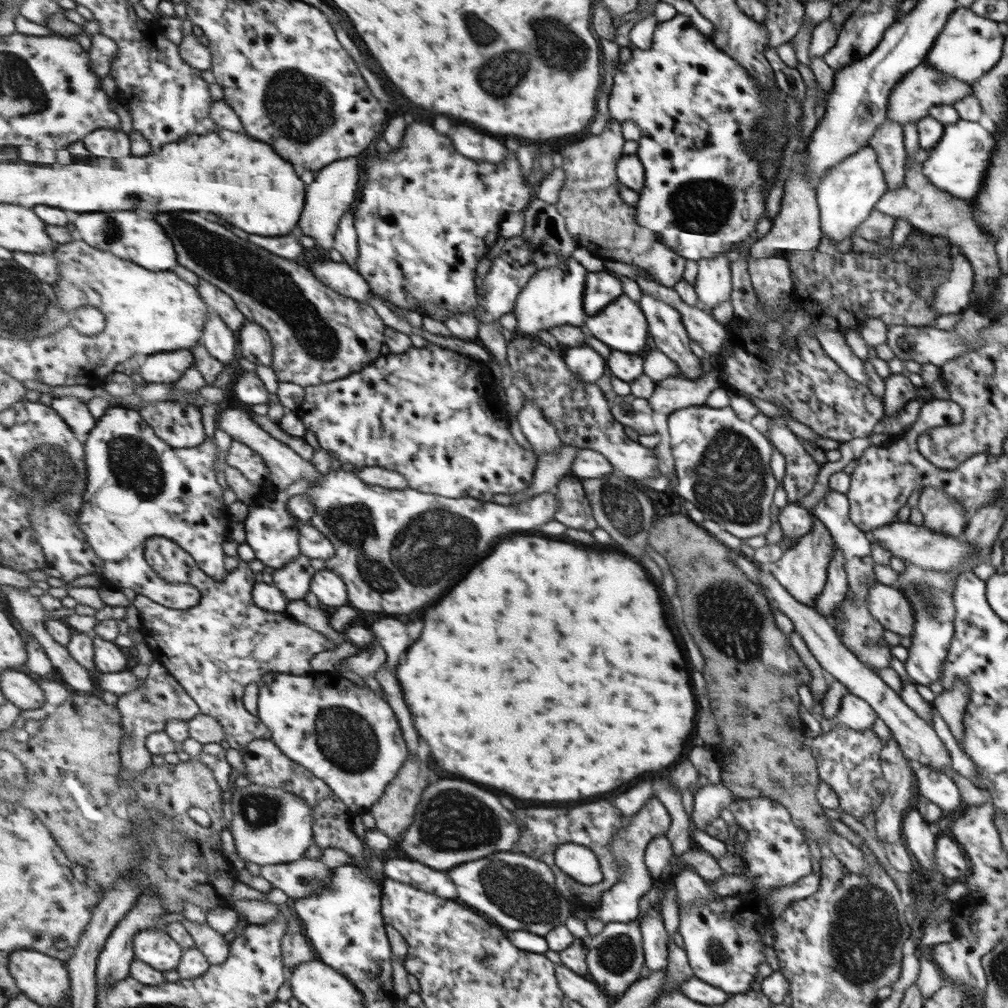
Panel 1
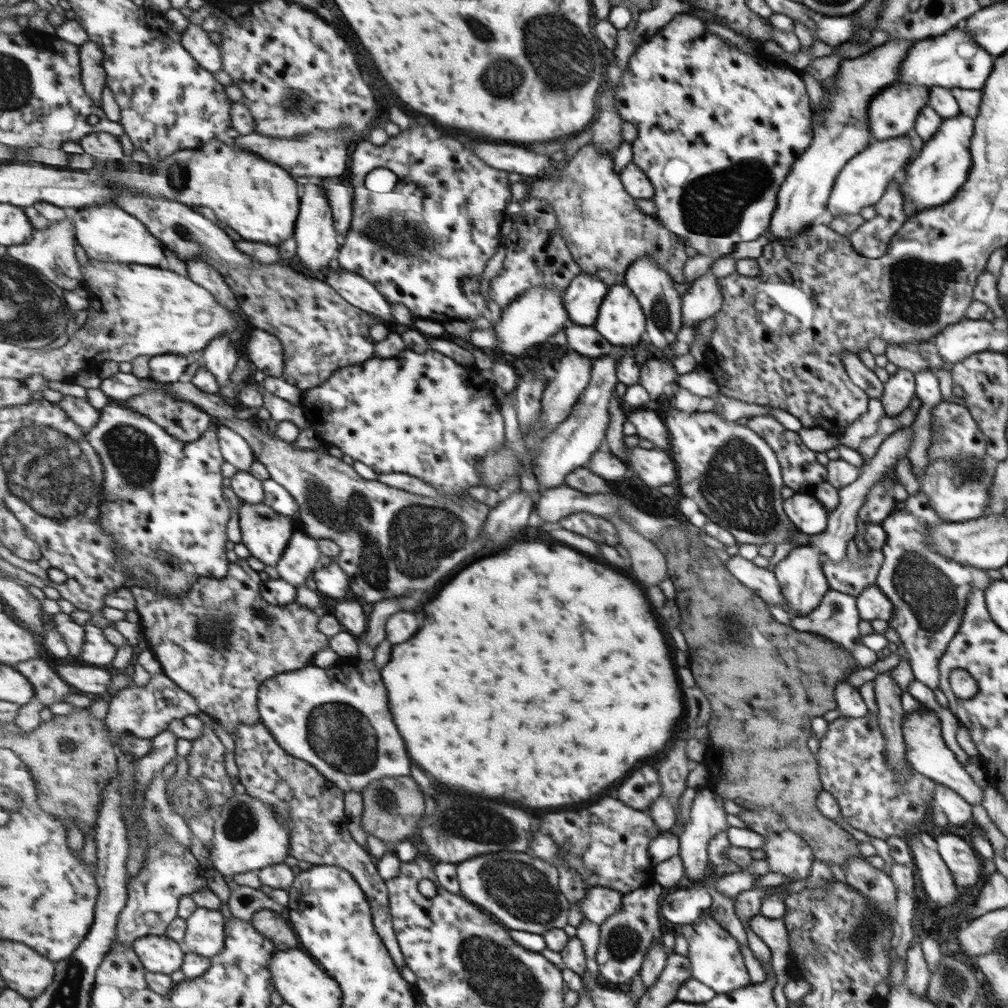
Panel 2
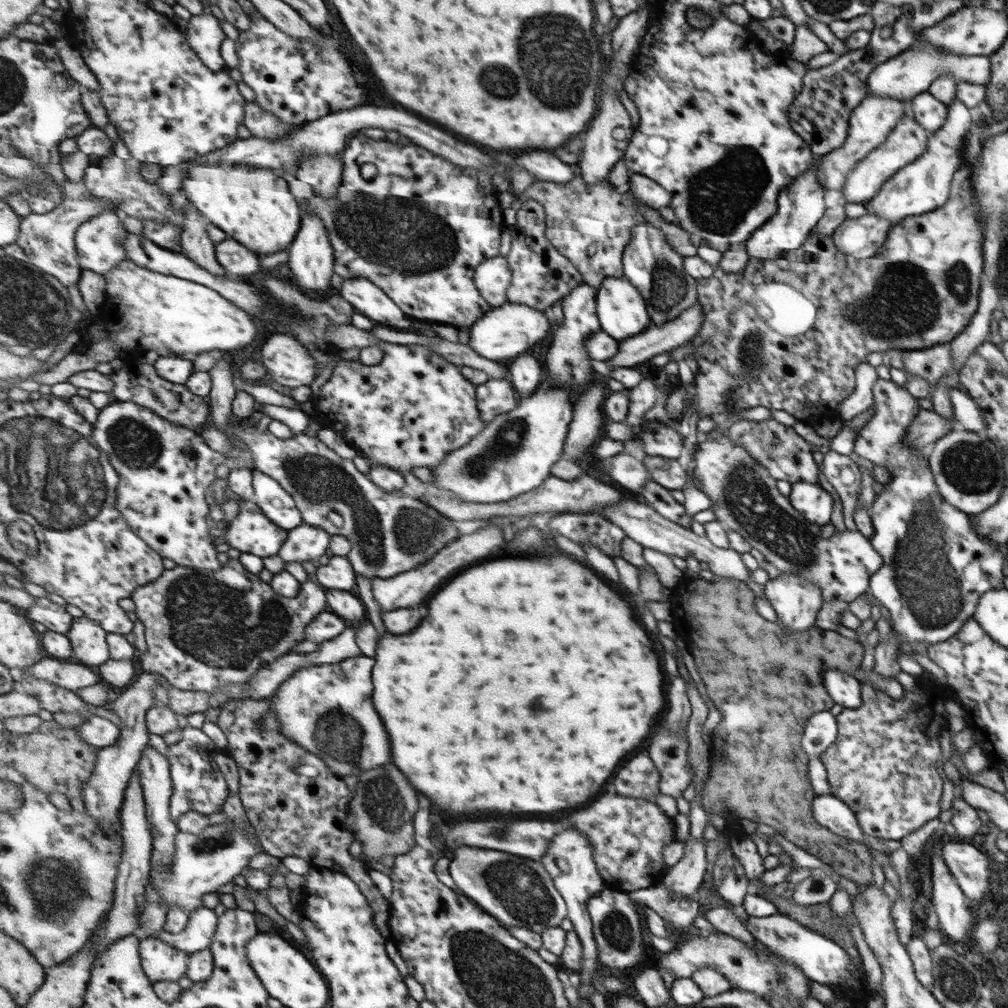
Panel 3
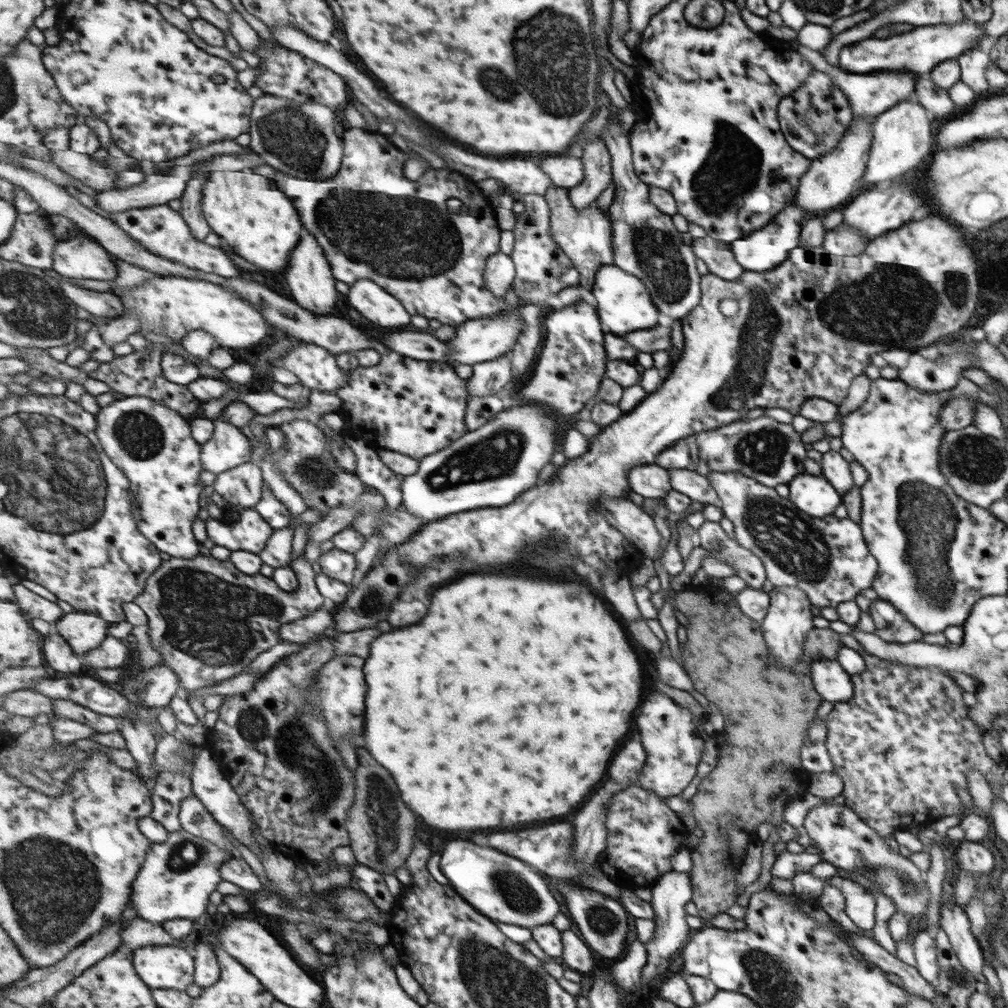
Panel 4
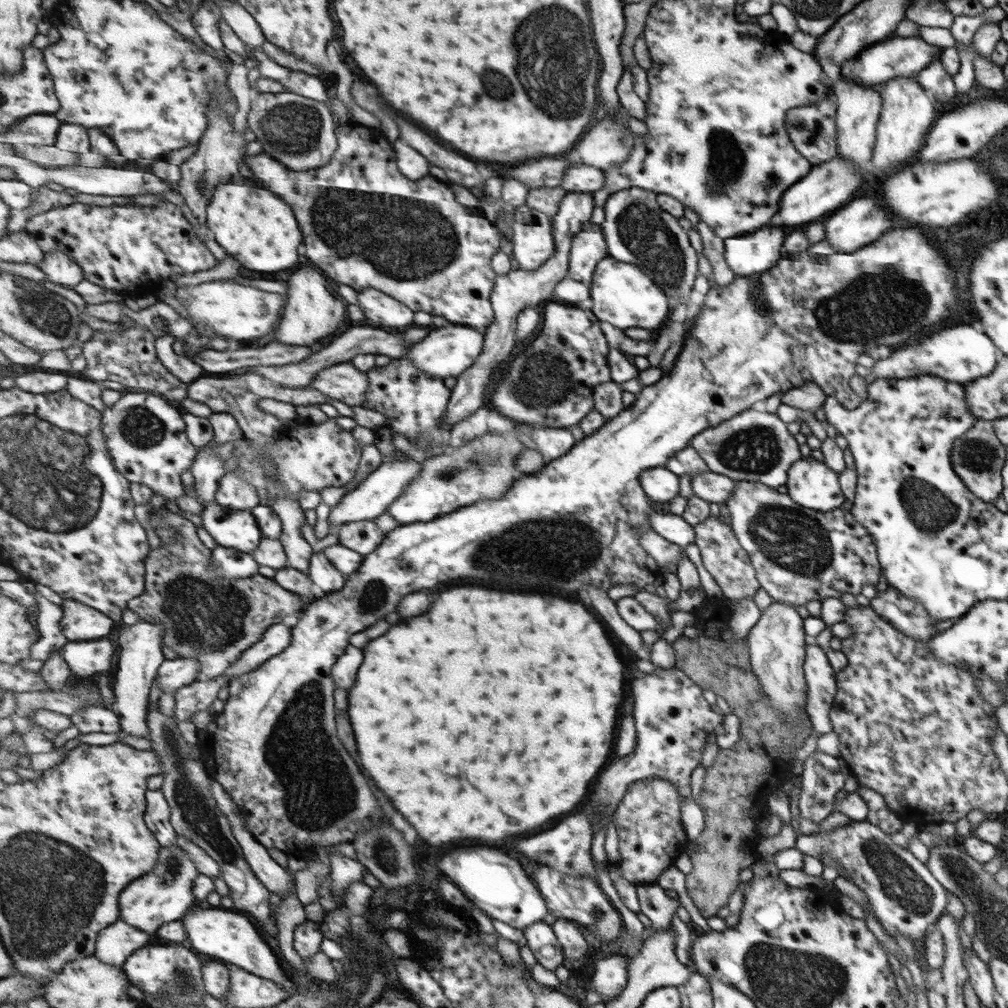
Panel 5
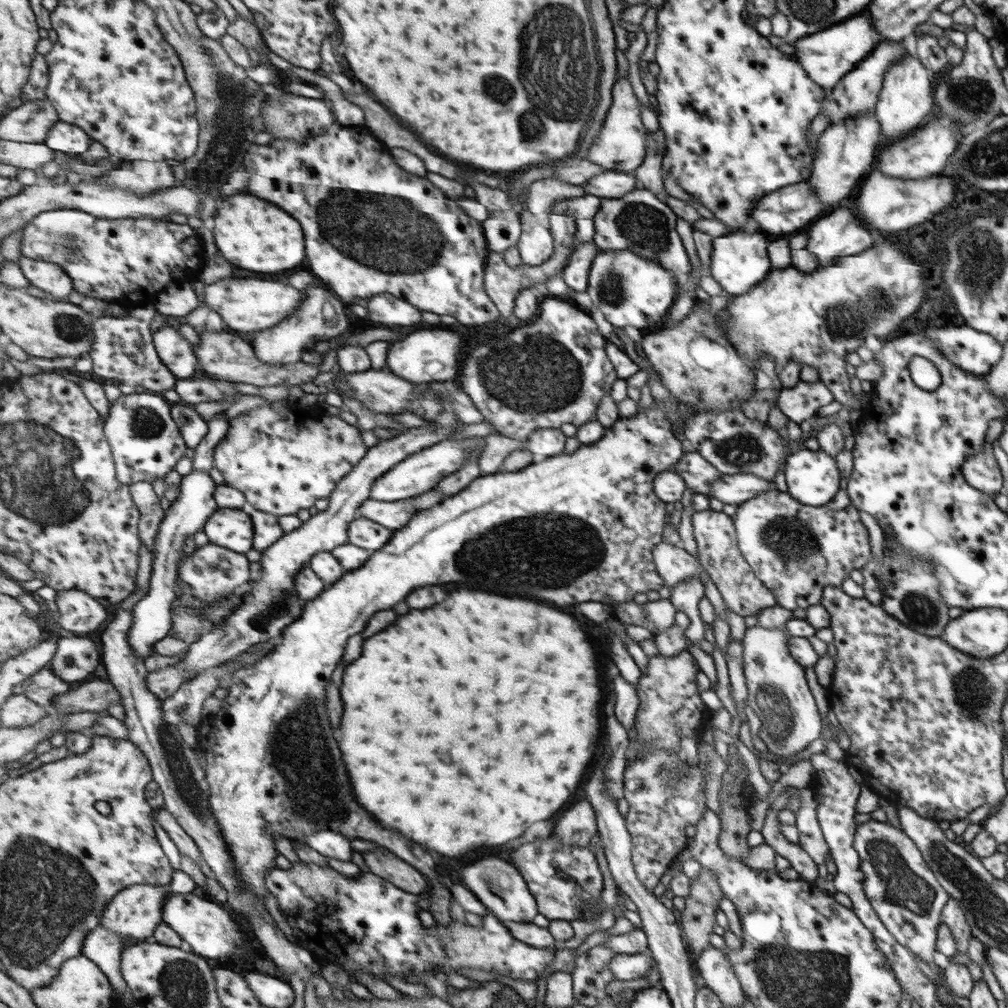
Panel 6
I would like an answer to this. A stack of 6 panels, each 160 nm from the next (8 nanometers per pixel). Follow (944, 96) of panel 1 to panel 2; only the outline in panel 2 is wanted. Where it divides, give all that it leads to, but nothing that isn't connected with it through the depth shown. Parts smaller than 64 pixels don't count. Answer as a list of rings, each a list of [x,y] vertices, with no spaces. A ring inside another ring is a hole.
[[[894,83],[877,93],[868,108],[872,141],[883,141],[910,134],[915,120],[928,103],[928,88]]]

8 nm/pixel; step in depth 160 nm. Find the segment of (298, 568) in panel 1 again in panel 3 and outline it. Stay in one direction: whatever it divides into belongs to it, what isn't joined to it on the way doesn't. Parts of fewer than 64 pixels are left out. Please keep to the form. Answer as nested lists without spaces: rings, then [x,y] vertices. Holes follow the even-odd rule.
[[[304,523],[289,531],[288,539],[281,548],[280,556],[285,563],[313,562],[325,556],[330,549],[332,535],[318,526]]]

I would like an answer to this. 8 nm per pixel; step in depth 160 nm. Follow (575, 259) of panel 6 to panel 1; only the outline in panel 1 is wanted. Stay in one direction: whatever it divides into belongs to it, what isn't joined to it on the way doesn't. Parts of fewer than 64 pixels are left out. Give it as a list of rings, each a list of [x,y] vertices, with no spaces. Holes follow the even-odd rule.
[[[609,119],[604,131],[598,136],[589,138],[566,146],[561,154],[564,156],[564,169],[566,179],[562,186],[560,199],[557,202],[557,209],[566,219],[568,231],[576,239],[579,246],[586,246],[601,259],[612,259],[617,262],[638,266],[650,274],[659,284],[672,287],[683,274],[683,264],[685,258],[673,252],[671,248],[661,242],[655,233],[648,228],[641,227],[637,222],[637,210],[626,204],[621,195],[621,182],[618,177],[617,167],[620,158],[623,156],[623,146],[625,146],[625,134],[623,126],[618,120]]]

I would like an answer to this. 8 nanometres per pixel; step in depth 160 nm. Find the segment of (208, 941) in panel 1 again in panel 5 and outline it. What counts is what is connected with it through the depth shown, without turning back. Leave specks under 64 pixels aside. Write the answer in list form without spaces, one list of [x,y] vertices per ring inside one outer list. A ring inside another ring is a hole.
[[[119,919],[100,932],[96,944],[96,955],[99,960],[123,967],[136,950],[151,945],[152,942],[152,934]]]

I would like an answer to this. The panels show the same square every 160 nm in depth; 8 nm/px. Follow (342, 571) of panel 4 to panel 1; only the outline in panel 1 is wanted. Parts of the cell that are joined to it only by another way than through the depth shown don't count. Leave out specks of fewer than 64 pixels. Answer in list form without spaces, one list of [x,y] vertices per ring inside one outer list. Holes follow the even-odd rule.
[[[330,569],[315,573],[311,591],[316,595],[321,606],[340,607],[349,604],[347,584],[341,576]]]

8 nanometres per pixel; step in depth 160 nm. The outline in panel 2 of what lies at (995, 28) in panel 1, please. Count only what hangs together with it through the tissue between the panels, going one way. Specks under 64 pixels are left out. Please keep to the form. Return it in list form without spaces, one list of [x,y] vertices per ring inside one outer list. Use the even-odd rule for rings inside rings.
[[[959,24],[953,25],[949,30],[937,36],[915,41],[908,49],[904,62],[897,71],[897,84],[909,86],[939,86],[945,89],[961,88],[963,90],[979,90],[984,87],[992,73],[995,57],[985,52],[984,48],[972,39],[972,36]]]

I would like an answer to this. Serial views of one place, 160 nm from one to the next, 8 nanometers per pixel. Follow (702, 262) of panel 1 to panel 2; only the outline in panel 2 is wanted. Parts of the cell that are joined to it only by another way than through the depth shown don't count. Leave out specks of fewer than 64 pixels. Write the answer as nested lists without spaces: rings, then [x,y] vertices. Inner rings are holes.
[[[711,269],[691,282],[683,299],[682,327],[697,328],[702,320],[714,316],[722,305],[723,295]]]

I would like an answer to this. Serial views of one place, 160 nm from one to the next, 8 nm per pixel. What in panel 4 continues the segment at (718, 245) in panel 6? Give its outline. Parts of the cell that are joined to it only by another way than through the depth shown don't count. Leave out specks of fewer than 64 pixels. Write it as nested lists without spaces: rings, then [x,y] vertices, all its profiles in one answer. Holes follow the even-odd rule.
[[[790,201],[788,206],[785,207],[775,219],[765,224],[764,227],[730,242],[731,252],[744,271],[770,271],[779,263],[783,263],[784,260],[788,258],[788,255],[799,246],[801,227],[810,217],[811,215],[803,212],[801,208],[797,208],[797,206]]]

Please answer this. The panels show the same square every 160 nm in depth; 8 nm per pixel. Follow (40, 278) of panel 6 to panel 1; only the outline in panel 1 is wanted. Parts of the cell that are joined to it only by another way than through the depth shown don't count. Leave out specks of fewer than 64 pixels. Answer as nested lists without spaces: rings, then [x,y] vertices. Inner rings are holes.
[[[115,210],[112,212],[87,212],[78,214],[74,225],[87,244],[132,260],[153,272],[171,270],[179,263],[178,252],[172,237],[155,220],[153,215],[137,211]]]

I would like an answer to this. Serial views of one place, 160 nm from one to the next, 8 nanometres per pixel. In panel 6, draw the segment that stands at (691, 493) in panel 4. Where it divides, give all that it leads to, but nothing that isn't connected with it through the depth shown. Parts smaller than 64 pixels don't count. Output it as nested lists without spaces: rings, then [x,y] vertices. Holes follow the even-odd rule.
[[[754,474],[721,475],[709,486],[708,496],[717,498],[722,504],[741,504],[757,493],[775,489],[773,481],[757,478]]]

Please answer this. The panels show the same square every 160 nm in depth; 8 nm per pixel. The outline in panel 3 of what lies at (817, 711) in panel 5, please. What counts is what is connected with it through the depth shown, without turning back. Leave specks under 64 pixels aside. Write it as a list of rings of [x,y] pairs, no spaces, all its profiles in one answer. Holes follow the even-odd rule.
[[[827,668],[821,679],[826,694],[842,708],[857,708],[861,704],[860,683],[855,676],[835,668]]]

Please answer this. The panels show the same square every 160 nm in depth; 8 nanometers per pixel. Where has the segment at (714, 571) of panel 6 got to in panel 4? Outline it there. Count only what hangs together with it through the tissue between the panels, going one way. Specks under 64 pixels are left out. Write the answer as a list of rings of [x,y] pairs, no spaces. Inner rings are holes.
[[[703,521],[696,530],[698,547],[707,550],[711,557],[725,563],[742,579],[745,588],[759,590],[766,579],[760,560],[749,550],[731,540],[718,522]]]

